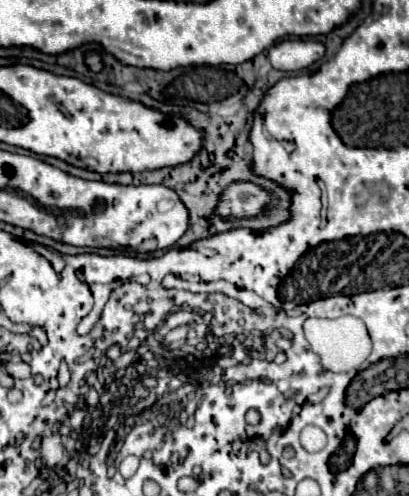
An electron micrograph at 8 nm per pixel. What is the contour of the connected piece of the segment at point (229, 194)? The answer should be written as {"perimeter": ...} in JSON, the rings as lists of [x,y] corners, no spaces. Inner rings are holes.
{"perimeter":[[[232,181],[216,203],[218,217],[256,217],[272,201],[272,193],[256,183]]]}

